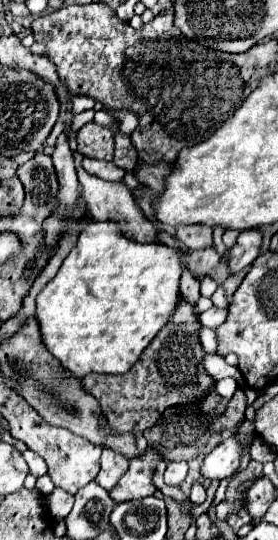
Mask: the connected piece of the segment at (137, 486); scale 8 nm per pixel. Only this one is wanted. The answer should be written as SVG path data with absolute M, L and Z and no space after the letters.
M148 449L142 457L134 457L130 461L130 469L122 475L116 487L110 491L110 497L116 503L130 501L130 499L144 499L156 493L154 487L154 471L158 461L164 461L164 455L158 449Z

